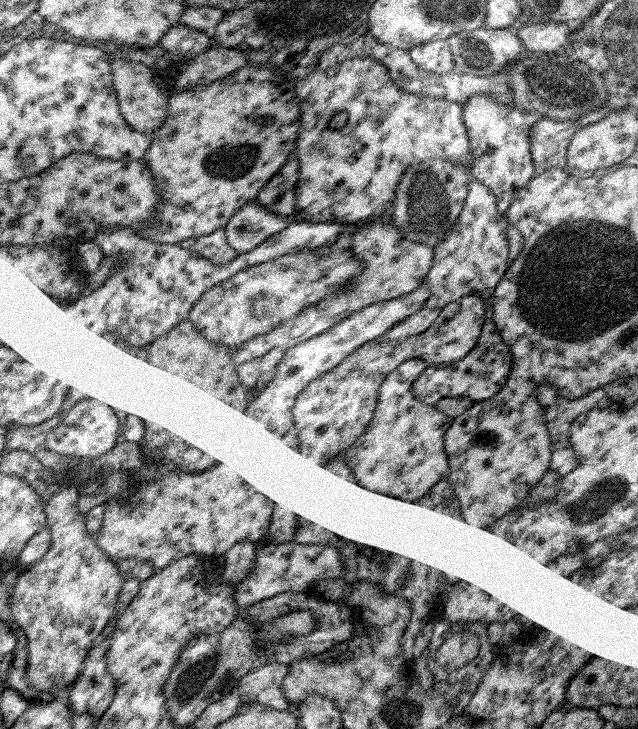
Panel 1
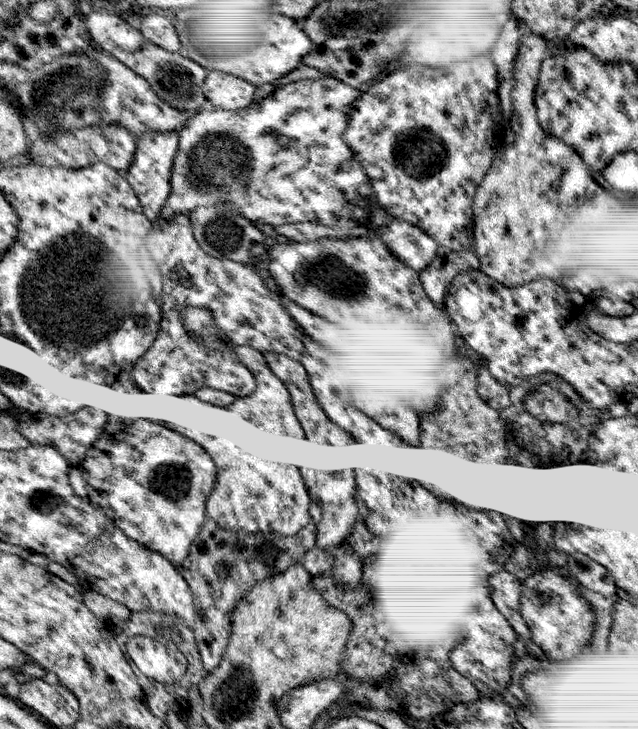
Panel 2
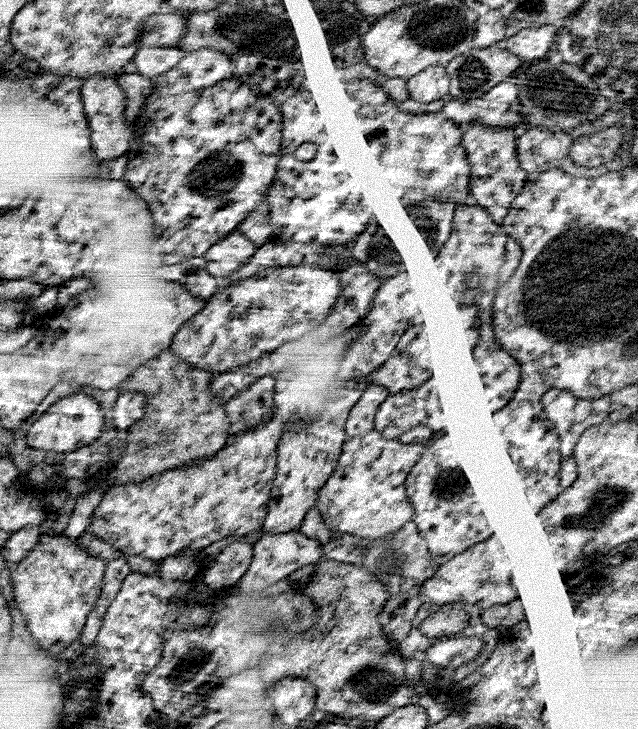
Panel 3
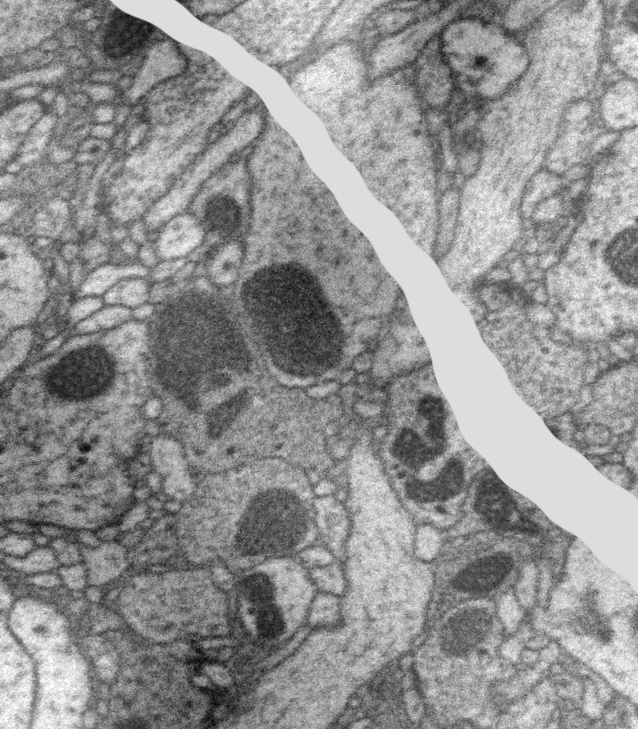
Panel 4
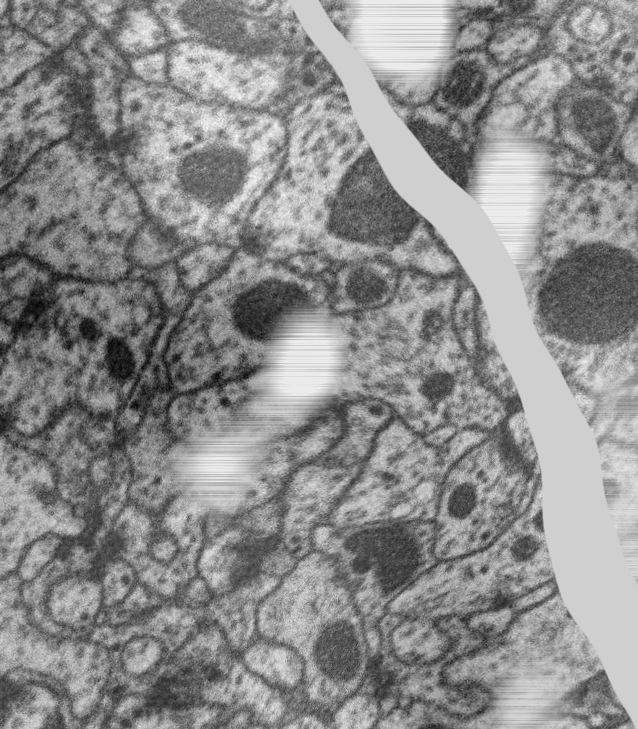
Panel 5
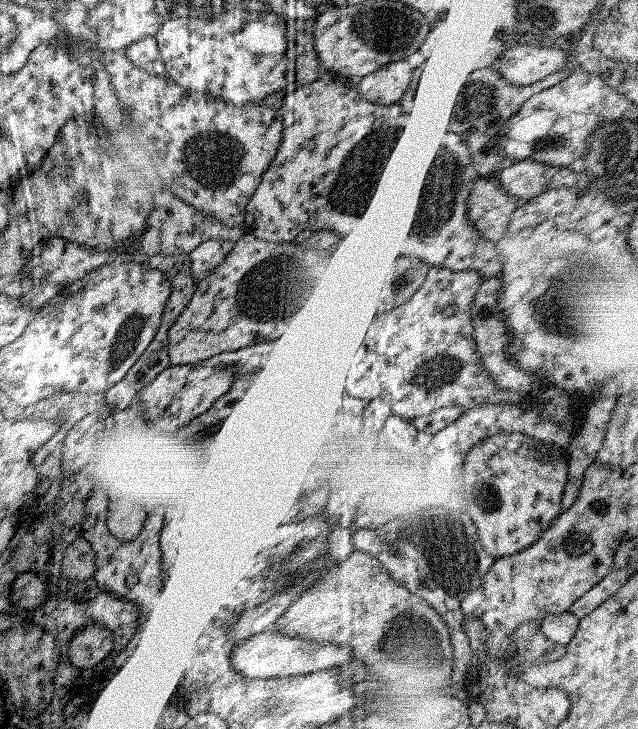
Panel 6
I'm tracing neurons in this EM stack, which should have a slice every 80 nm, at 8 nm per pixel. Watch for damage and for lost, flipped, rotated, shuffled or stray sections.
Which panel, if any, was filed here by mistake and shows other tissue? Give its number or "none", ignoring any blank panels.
4

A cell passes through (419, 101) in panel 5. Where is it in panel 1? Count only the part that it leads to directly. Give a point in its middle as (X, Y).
(437, 58)

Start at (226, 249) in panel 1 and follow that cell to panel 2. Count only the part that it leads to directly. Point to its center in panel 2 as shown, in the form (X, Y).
(435, 280)

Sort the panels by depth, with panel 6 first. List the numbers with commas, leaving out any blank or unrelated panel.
6, 5, 2, 3, 1

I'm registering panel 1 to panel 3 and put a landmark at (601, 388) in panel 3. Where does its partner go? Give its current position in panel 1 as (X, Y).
(591, 379)

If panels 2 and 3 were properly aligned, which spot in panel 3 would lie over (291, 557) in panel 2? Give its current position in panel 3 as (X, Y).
(324, 550)

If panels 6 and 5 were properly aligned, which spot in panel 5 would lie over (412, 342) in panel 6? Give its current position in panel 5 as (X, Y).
(402, 352)

